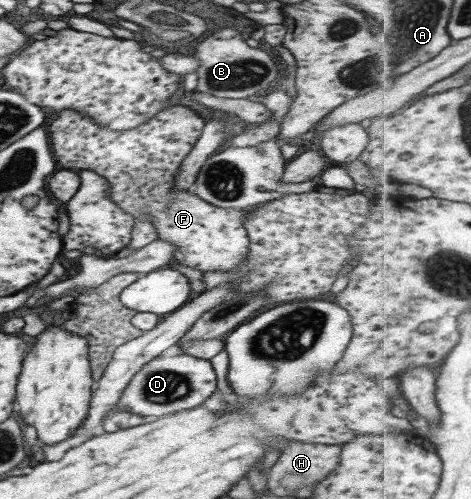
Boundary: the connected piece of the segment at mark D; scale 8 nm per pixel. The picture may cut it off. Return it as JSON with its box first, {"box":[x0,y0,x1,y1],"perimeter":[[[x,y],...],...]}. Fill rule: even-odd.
{"box":[114,354,215,417],"perimeter":[[[187,354],[171,357],[154,357],[143,364],[139,371],[130,377],[127,387],[122,391],[114,409],[125,409],[145,417],[155,417],[193,409],[201,405],[215,390],[215,373],[209,360],[199,359]]]}

